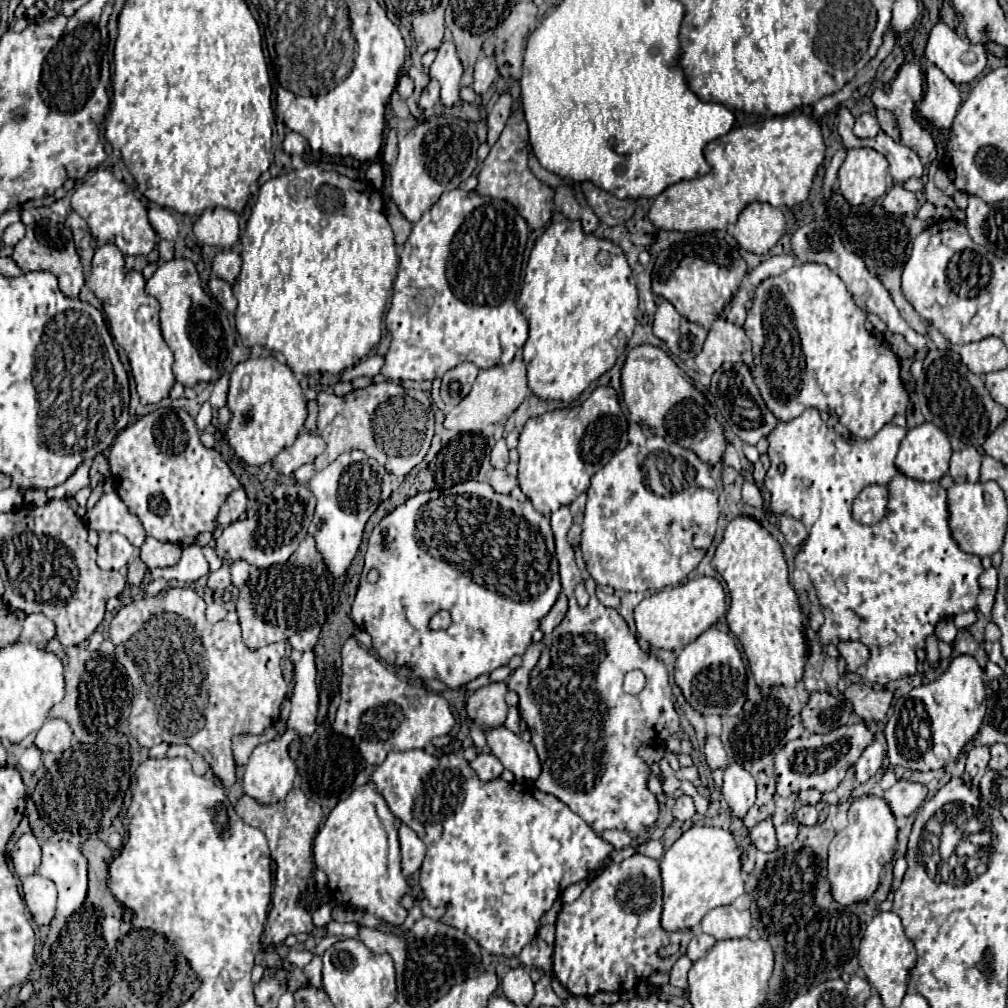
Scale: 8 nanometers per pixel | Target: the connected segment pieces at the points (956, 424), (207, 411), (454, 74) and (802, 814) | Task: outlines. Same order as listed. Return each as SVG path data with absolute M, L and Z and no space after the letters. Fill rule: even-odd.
M930 347L924 359L924 387L920 393L920 407L926 421L974 447L982 445L984 439L1006 419L1006 409L988 395L982 377L972 375L972 371L968 371L968 367L964 367L960 361L958 353L938 347ZM948 425L952 425L950 431Z
M206 401L204 405L202 405L202 409L198 411L198 415L196 415L196 427L198 427L198 431L204 431L206 429L206 425L210 423L210 419L212 419L212 407L210 407L210 403Z
M444 39L442 45L438 47L438 55L434 63L428 69L428 75L432 79L438 79L442 85L440 97L446 107L454 105L460 101L458 91L460 91L460 77L462 77L462 65L456 55L456 47L450 39Z
M800 805L796 809L796 819L800 825L814 825L818 821L818 811L814 805Z

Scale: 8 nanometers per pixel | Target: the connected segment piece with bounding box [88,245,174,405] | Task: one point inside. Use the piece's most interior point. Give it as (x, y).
(132, 314)

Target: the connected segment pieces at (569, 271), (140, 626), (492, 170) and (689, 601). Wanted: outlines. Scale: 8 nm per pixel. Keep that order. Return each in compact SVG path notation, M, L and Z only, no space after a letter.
M564 219L552 223L536 241L526 265L524 287L516 305L530 325L530 337L522 355L528 367L530 391L544 401L570 403L578 399L594 379L610 371L616 359L624 353L626 343L636 327L638 289L624 251L616 243L586 235L578 221Z
M190 587L168 589L166 593L144 597L122 607L110 623L110 639L116 645L116 661L124 665L132 679L132 711L128 717L130 733L142 747L166 743L186 743L196 753L202 753L206 763L228 789L237 781L236 764L232 757L232 739L240 733L260 735L280 715L280 705L286 697L286 681L280 671L284 643L272 643L256 651L248 649L240 635L240 625L206 621L206 603Z
M514 109L500 139L492 145L488 157L482 163L478 173L478 193L488 195L494 199L504 199L512 203L520 215L526 219L530 229L542 229L552 219L552 205L554 205L554 189L544 185L528 167L528 127L524 121L522 109Z
M696 577L682 583L680 587L668 587L644 599L634 609L638 635L658 649L672 649L672 651L678 651L688 643L692 643L700 633L710 629L724 613L726 613L724 589L720 581L714 577Z

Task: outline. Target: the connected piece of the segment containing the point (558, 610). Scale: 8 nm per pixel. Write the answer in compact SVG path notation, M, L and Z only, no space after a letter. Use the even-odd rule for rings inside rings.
M560 595L560 599L554 603L552 611L548 611L548 615L540 621L542 633L552 633L554 627L558 627L558 623L564 619L566 611L568 611L568 599L564 595Z

